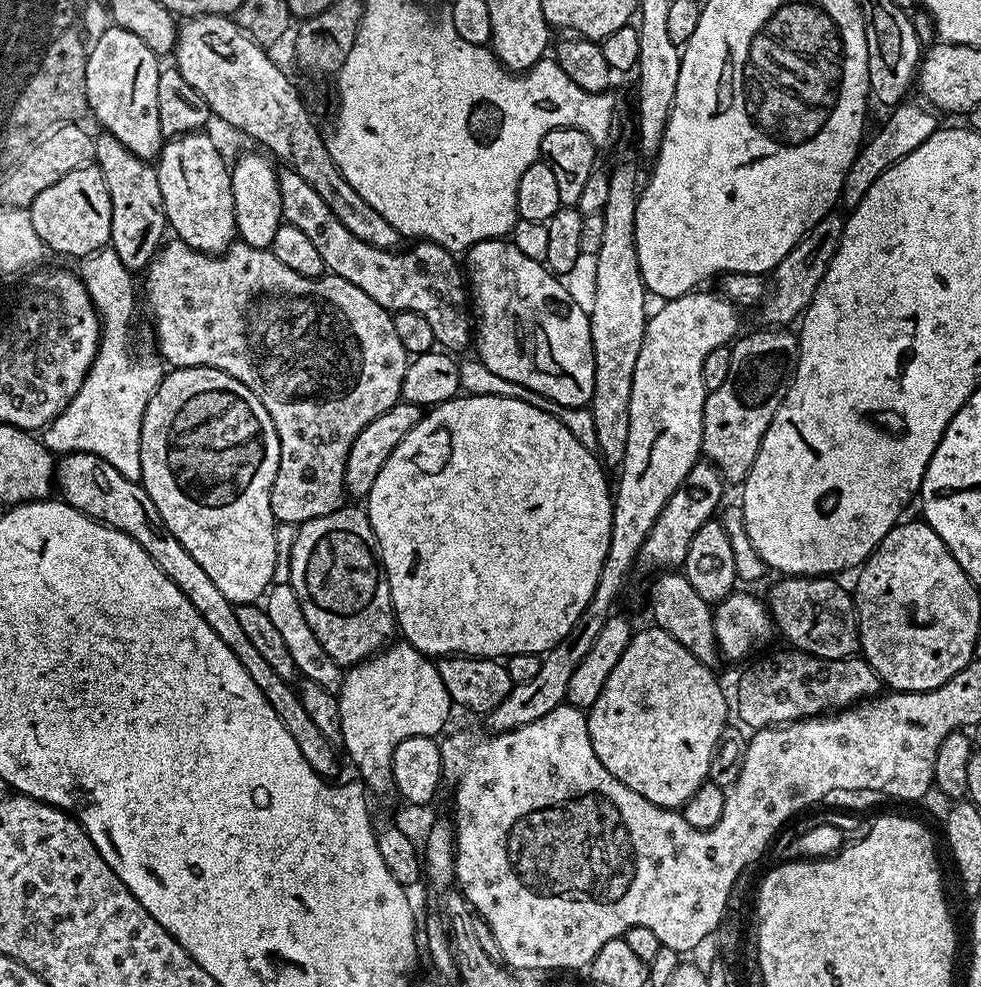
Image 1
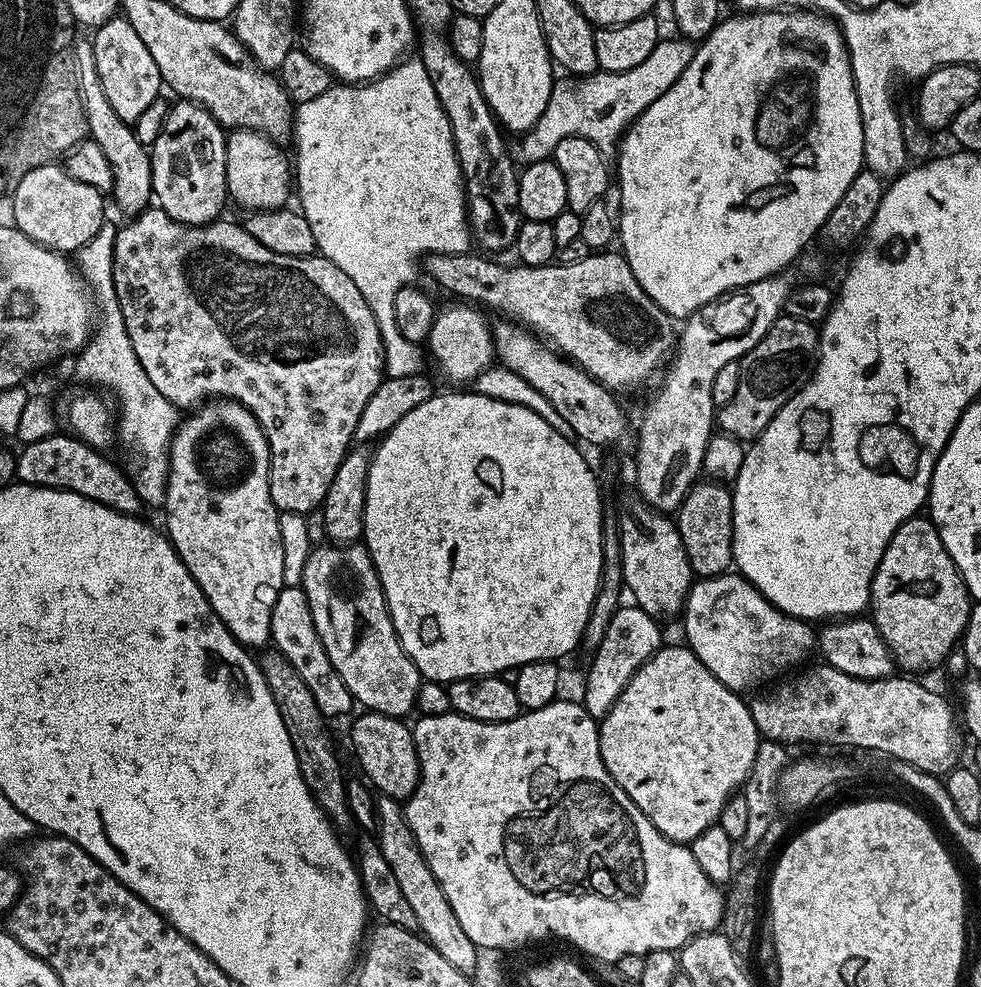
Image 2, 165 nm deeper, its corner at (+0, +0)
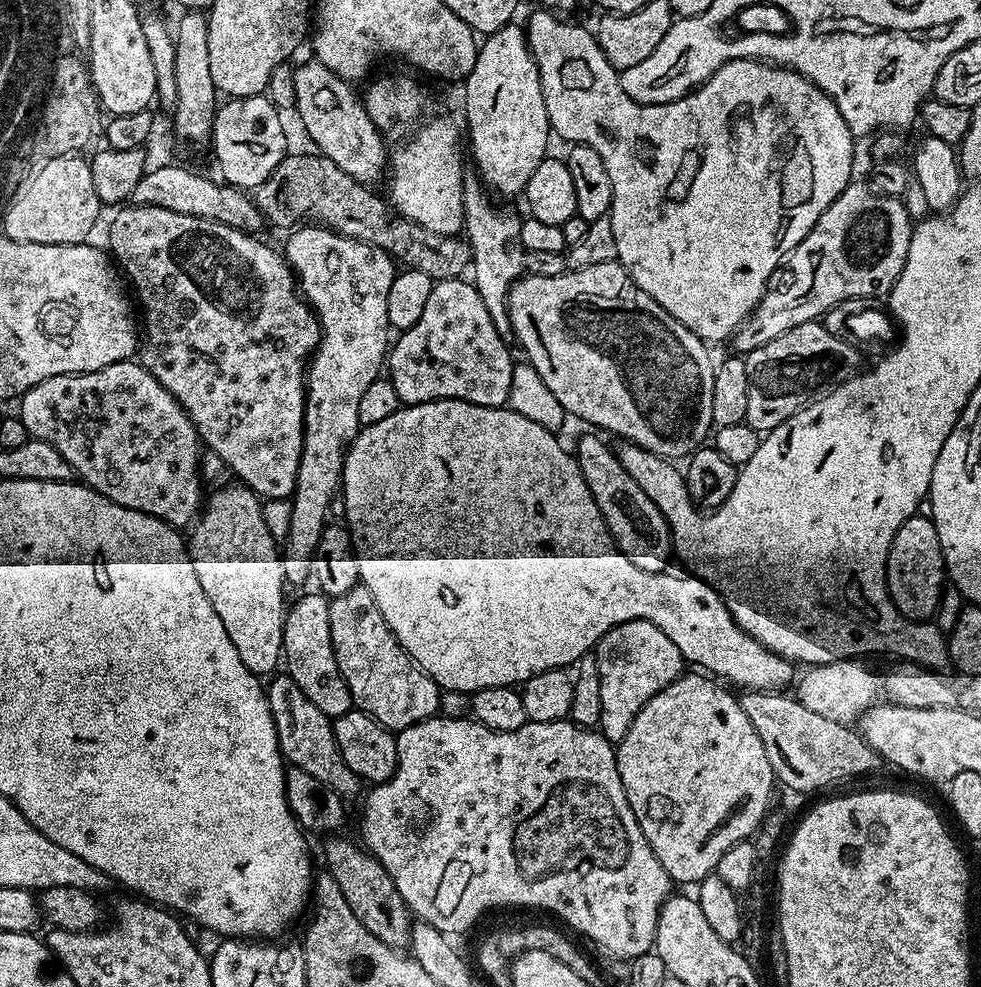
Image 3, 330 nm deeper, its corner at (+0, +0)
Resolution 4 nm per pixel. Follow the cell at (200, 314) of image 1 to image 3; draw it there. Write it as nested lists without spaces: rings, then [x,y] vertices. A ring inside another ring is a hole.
[[[149,204],[124,206],[117,212],[120,213],[108,224],[107,247],[110,249],[111,259],[126,277],[134,296],[136,291],[135,299],[138,301],[139,311],[140,308],[144,311],[142,339],[138,344],[139,363],[143,364],[144,369],[150,374],[154,374],[154,378],[158,378],[158,382],[162,382],[166,390],[170,390],[173,398],[184,407],[186,414],[192,419],[203,447],[207,451],[209,448],[236,475],[233,477],[239,483],[264,500],[289,499],[292,491],[296,489],[298,462],[302,458],[306,369],[312,353],[316,351],[316,345],[320,343],[320,322],[316,319],[311,304],[298,291],[298,281],[292,269],[288,267],[287,260],[277,249],[275,252],[270,245],[256,240],[260,238],[255,235],[239,232],[237,228],[230,226],[222,226],[213,220],[203,220],[190,214],[174,214],[174,210]]]

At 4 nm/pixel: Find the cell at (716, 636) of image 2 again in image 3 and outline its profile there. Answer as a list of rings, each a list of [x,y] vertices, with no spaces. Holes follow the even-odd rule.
[[[431,400],[425,404],[402,406],[388,418],[368,427],[361,427],[356,441],[348,447],[348,456],[344,459],[342,500],[344,496],[344,512],[348,515],[346,527],[352,534],[360,584],[368,588],[370,594],[374,594],[374,602],[378,602],[382,618],[386,618],[396,641],[404,647],[408,657],[445,692],[458,690],[471,694],[490,686],[511,688],[523,685],[526,680],[542,674],[543,671],[567,669],[575,665],[583,655],[591,653],[600,639],[614,626],[631,620],[645,620],[658,626],[658,630],[662,630],[662,634],[666,634],[666,638],[670,638],[670,642],[678,646],[689,665],[729,685],[737,684],[740,690],[783,693],[787,684],[789,683],[789,687],[794,680],[793,661],[784,660],[759,644],[753,636],[743,632],[732,617],[732,611],[728,609],[723,595],[709,581],[708,585],[696,576],[671,576],[671,571],[668,570],[638,570],[638,566],[634,566],[634,562],[630,562],[630,558],[626,558],[626,554],[622,554],[613,544],[606,522],[582,478],[575,455],[569,449],[567,452],[556,439],[553,433],[538,426],[538,422],[530,422],[530,418],[507,406],[491,408],[465,400]]]

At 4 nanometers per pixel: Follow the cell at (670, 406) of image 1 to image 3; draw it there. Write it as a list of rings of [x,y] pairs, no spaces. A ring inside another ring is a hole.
[[[849,182],[842,190],[842,194],[838,194],[838,198],[834,198],[834,202],[826,206],[822,218],[814,222],[810,234],[806,234],[806,238],[802,238],[799,246],[786,257],[788,281],[781,288],[774,289],[773,287],[765,291],[764,297],[756,304],[756,309],[736,329],[734,341],[736,340],[735,351],[737,353],[750,353],[758,346],[794,330],[794,326],[802,326],[811,320],[819,321],[825,312],[838,306],[838,302],[846,302],[863,296],[880,298],[891,292],[910,254],[910,238],[914,220],[909,216],[903,199],[885,196],[883,192],[875,192],[873,188],[868,187],[867,183],[856,183]]]

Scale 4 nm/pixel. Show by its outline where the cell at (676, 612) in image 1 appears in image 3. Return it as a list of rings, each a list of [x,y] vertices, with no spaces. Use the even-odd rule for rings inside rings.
[[[603,435],[584,436],[574,447],[576,463],[580,465],[580,473],[606,522],[612,542],[620,549],[638,570],[647,572],[663,572],[669,567],[668,559],[674,556],[672,534],[668,530],[666,518],[646,498],[642,486],[622,470],[622,462],[618,462],[613,445],[608,445]]]

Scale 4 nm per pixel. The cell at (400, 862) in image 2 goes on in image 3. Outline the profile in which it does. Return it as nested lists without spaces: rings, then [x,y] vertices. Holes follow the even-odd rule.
[[[287,674],[273,675],[267,681],[266,691],[270,714],[274,718],[280,755],[285,761],[293,768],[306,770],[306,774],[318,778],[318,782],[334,789],[345,801],[352,802],[356,795],[359,797],[362,781],[354,774],[354,770],[350,770],[350,766],[346,766],[338,750],[332,720],[326,714],[322,714],[322,710],[318,710],[318,706],[314,706],[314,702],[310,702],[310,698],[302,694],[302,690],[298,690],[298,682],[294,682],[294,678]]]

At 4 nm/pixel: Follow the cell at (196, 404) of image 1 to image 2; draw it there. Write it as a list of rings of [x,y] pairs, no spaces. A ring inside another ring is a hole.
[[[212,398],[199,405],[195,411],[181,419],[180,427],[176,429],[176,434],[172,438],[172,447],[168,449],[168,485],[166,486],[166,498],[163,507],[163,511],[168,512],[166,535],[175,546],[176,553],[182,558],[186,570],[190,570],[190,574],[198,582],[198,586],[204,592],[204,597],[210,602],[214,614],[218,614],[218,618],[227,626],[234,639],[249,650],[260,647],[260,649],[263,649],[265,647],[263,644],[267,645],[271,641],[270,618],[274,610],[274,602],[278,602],[278,594],[284,588],[284,579],[282,578],[282,534],[278,534],[280,512],[270,498],[269,470],[270,452],[266,442],[266,434],[259,422],[250,414],[250,410],[246,410],[237,400]]]

